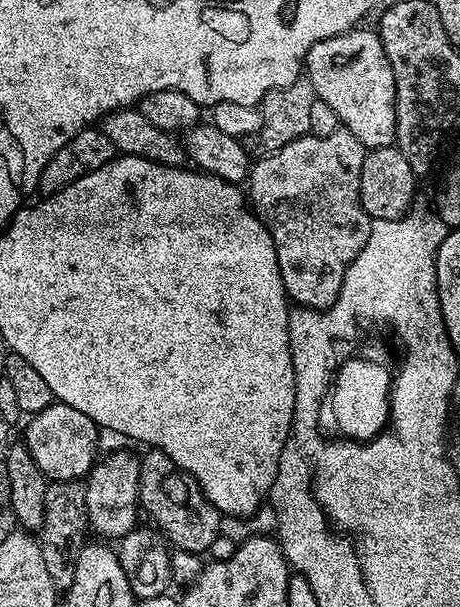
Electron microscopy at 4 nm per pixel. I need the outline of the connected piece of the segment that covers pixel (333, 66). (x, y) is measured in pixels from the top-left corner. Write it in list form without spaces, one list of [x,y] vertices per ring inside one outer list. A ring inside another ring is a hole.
[[[357,27],[347,33],[339,33],[325,41],[314,43],[306,58],[306,80],[311,83],[317,98],[330,107],[340,117],[343,128],[351,131],[365,150],[380,149],[383,145],[392,145],[396,139],[396,80],[394,71],[388,62],[384,45],[380,42],[379,32],[375,28]]]

